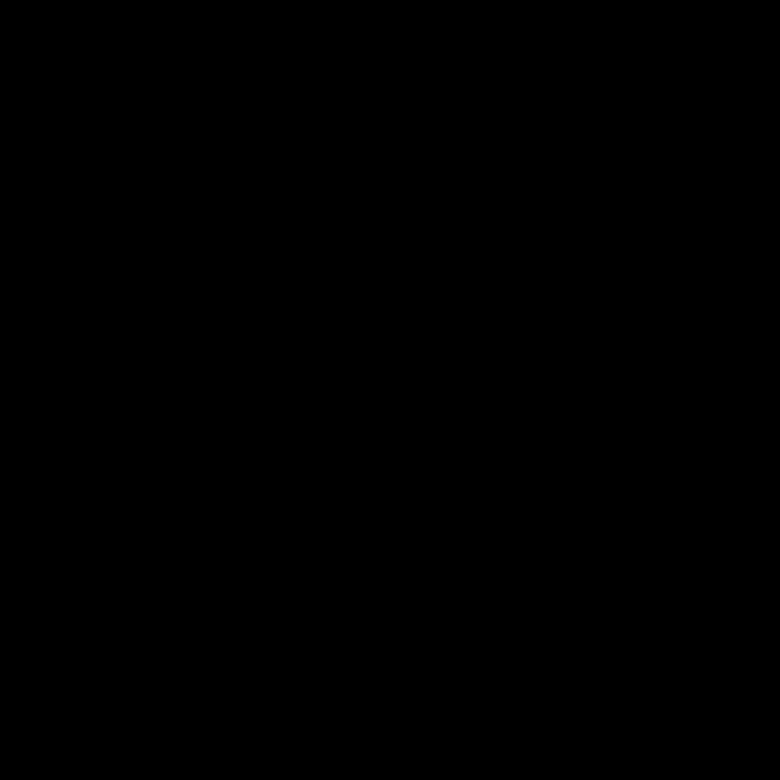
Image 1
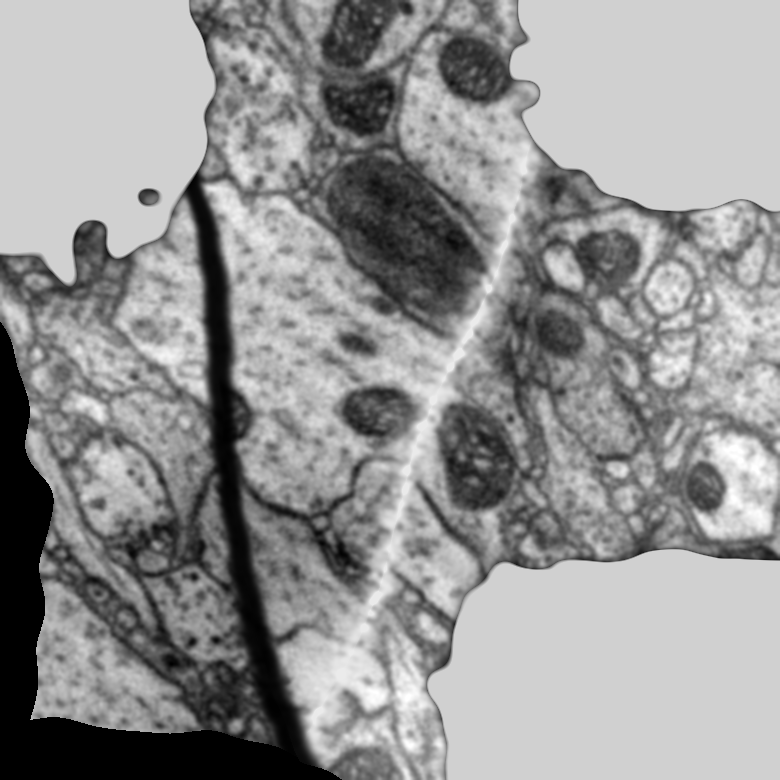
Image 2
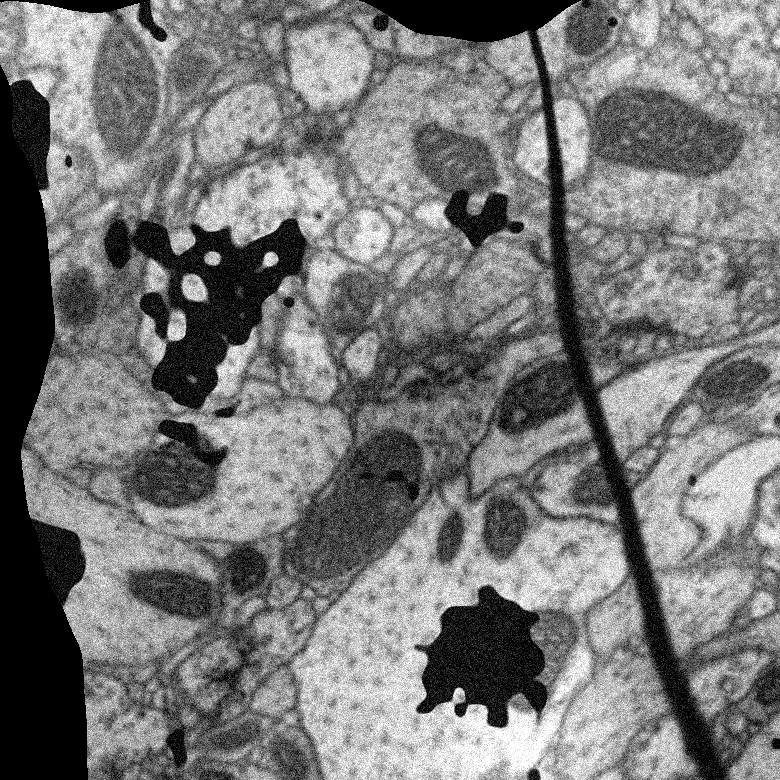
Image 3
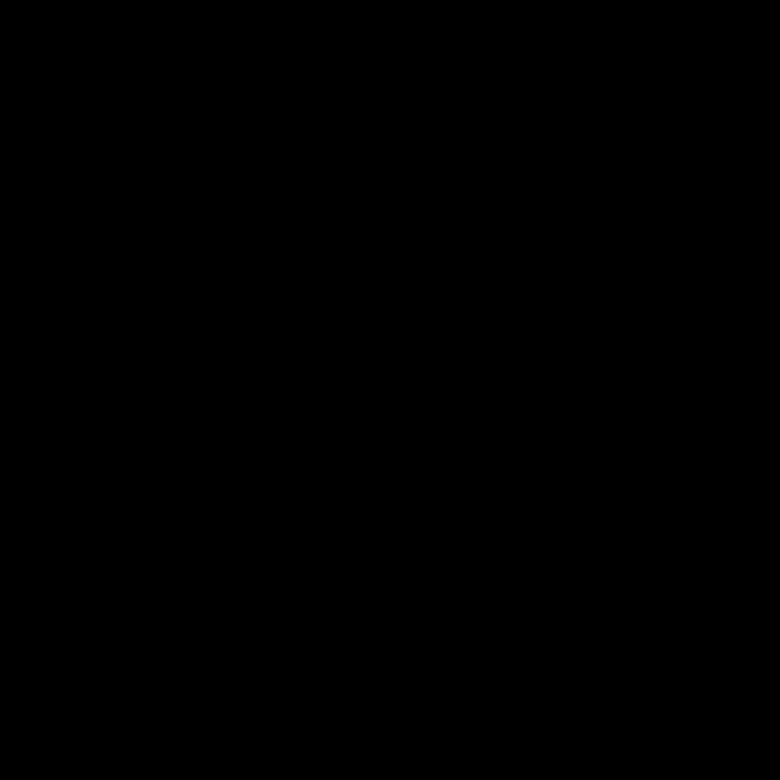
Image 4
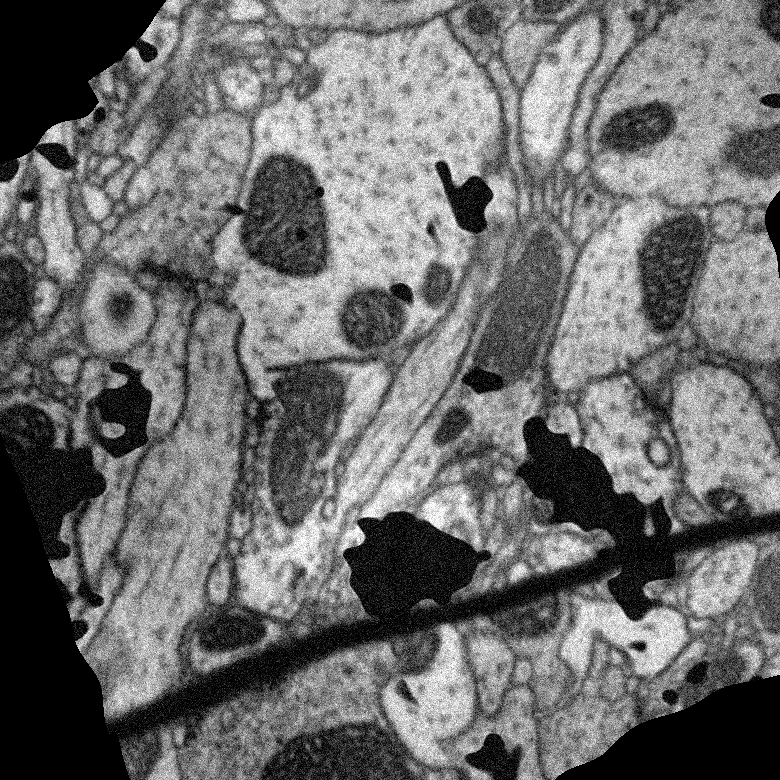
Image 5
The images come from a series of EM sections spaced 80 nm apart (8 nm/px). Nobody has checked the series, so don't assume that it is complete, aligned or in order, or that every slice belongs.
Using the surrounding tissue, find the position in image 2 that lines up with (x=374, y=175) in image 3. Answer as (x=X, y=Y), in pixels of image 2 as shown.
(x=720, y=310)

